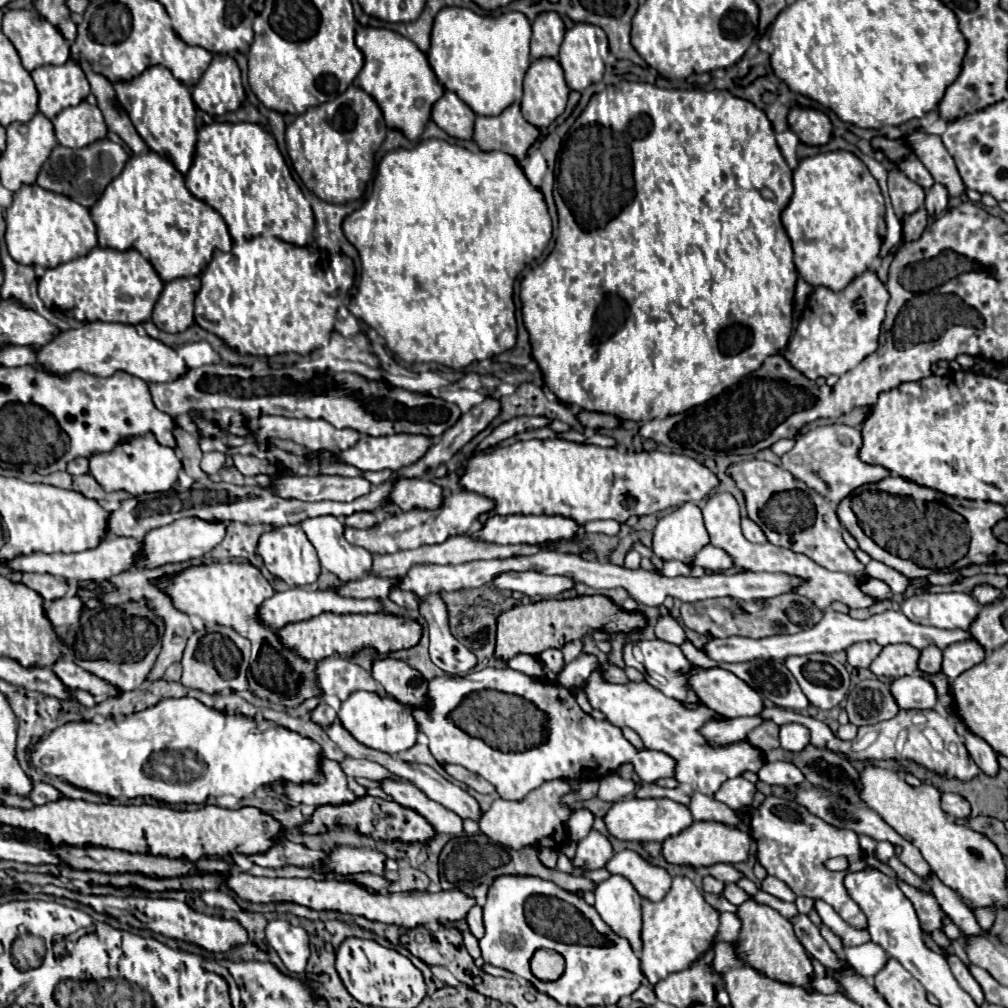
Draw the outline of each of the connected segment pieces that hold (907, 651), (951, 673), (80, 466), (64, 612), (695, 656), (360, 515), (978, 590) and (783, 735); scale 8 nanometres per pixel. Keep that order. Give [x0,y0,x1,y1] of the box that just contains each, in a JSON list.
[[870,644,920,678],[942,638,984,680],[66,458,88,474],[46,596,82,628],[682,640,716,668],[344,512,378,528],[974,586,1000,606],[780,724,810,752]]

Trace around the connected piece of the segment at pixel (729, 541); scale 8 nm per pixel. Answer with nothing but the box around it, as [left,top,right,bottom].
[702,492,876,612]

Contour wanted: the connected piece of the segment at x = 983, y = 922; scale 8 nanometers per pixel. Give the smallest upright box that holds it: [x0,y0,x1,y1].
[974,908,996,932]

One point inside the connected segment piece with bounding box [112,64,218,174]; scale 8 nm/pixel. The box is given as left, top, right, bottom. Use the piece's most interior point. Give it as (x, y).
(160, 106)

